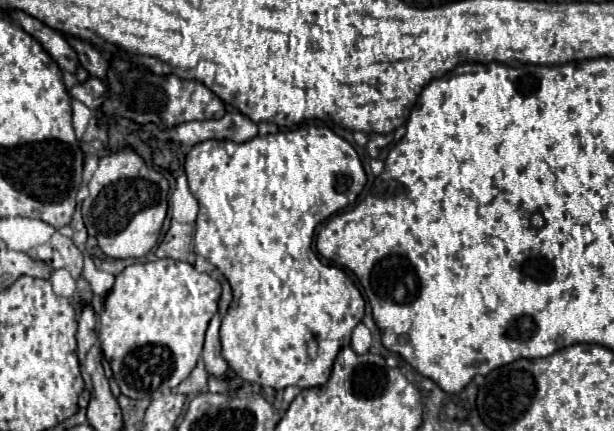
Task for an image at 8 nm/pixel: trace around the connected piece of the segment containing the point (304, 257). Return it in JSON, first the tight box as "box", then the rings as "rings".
{"box":[184,124,364,390],"rings":[[[314,124],[301,125],[295,130],[287,132],[278,132],[278,134],[266,134],[266,136],[254,136],[252,140],[244,142],[244,144],[234,144],[230,140],[208,140],[208,142],[200,142],[196,144],[190,154],[186,156],[184,162],[184,170],[188,176],[188,184],[190,184],[190,192],[194,194],[194,198],[200,204],[200,212],[198,212],[198,220],[196,220],[196,234],[194,234],[194,252],[198,248],[198,254],[202,258],[206,258],[208,262],[212,262],[230,282],[232,288],[232,304],[226,312],[226,316],[222,318],[222,326],[220,326],[220,342],[222,342],[222,358],[228,362],[228,366],[236,372],[236,376],[240,376],[242,380],[250,382],[250,384],[260,384],[260,386],[270,386],[274,390],[284,390],[286,386],[298,386],[298,388],[314,388],[314,386],[322,386],[324,382],[328,382],[330,372],[332,372],[332,364],[336,354],[350,342],[352,330],[356,328],[356,324],[362,320],[364,316],[364,298],[360,294],[360,290],[354,286],[352,280],[348,280],[348,276],[336,268],[336,266],[326,266],[318,260],[318,256],[312,252],[312,236],[314,236],[314,228],[324,222],[326,218],[330,218],[332,214],[336,214],[338,210],[344,210],[346,206],[354,204],[358,194],[364,188],[364,170],[362,170],[362,162],[356,154],[356,150],[340,136],[336,136],[330,128],[326,126],[314,126]]]}

